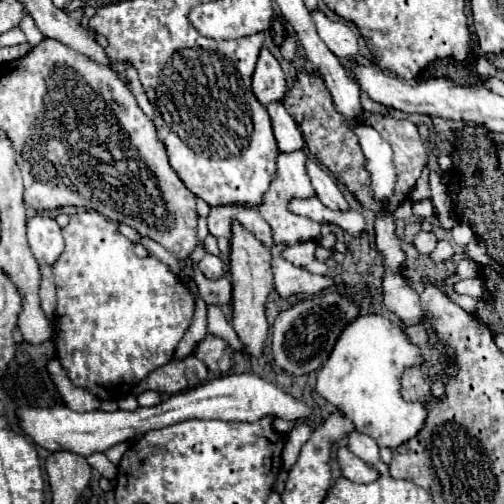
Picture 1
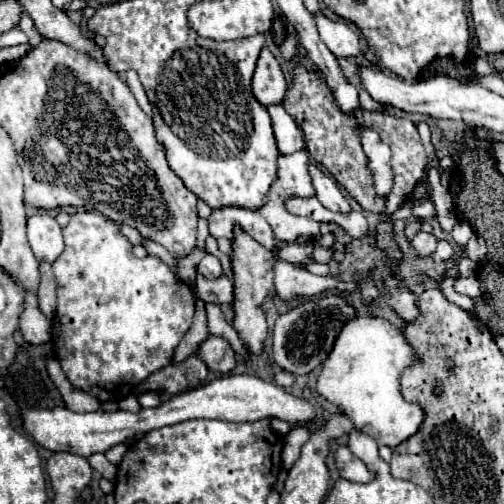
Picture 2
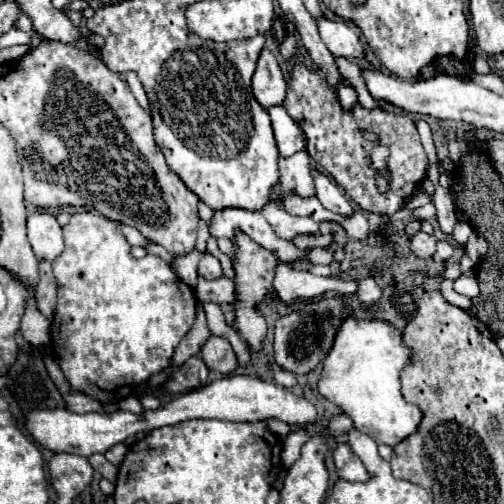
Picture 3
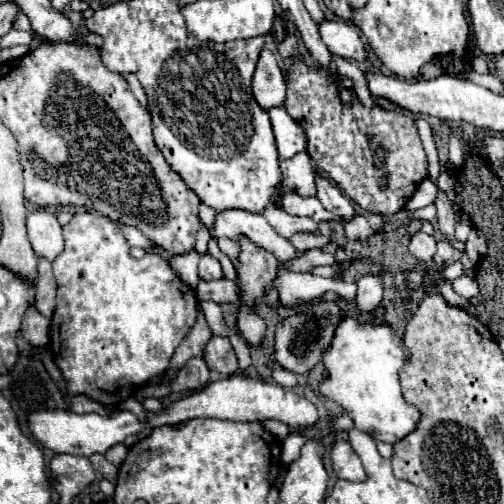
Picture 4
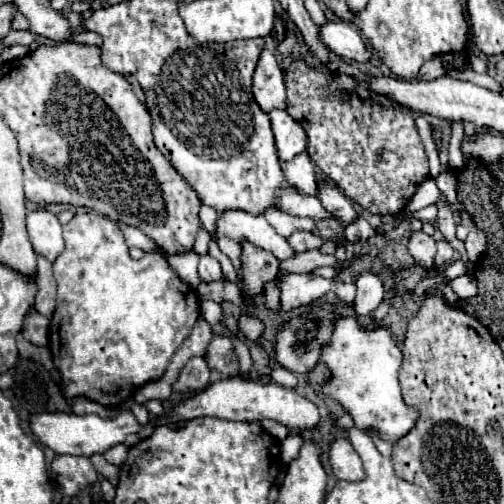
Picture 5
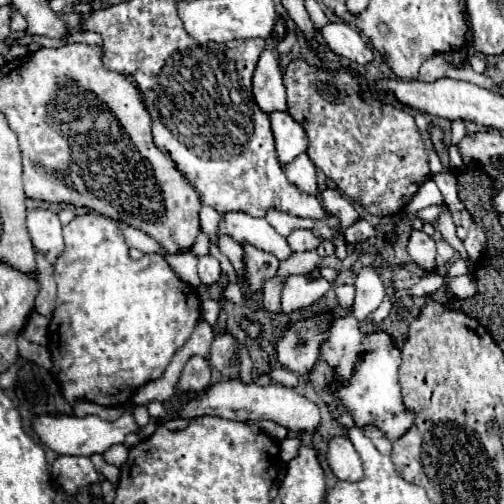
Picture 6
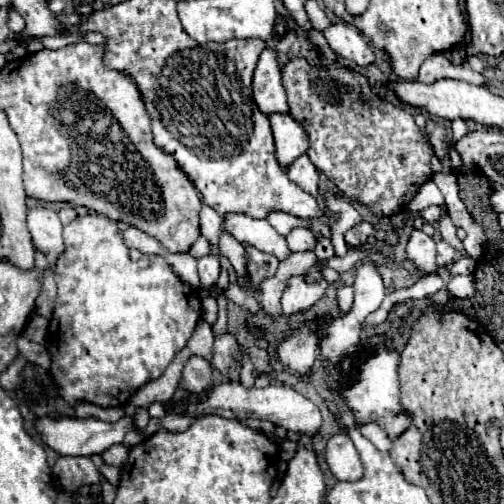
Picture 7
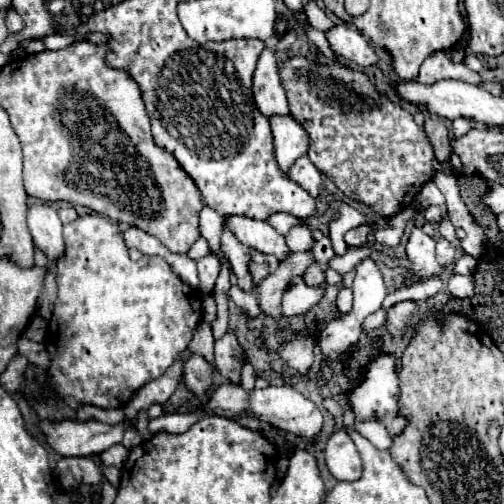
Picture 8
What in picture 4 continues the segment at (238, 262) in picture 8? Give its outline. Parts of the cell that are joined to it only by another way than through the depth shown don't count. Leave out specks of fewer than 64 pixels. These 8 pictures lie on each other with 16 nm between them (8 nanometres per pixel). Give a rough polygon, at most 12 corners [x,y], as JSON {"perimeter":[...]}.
{"perimeter":[[218,238],[220,250],[238,266],[240,246],[230,238]]}

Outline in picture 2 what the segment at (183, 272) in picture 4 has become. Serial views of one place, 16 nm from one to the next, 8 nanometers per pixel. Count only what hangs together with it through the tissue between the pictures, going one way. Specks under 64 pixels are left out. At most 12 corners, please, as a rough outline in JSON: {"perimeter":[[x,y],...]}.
{"perimeter":[[194,248],[176,258],[178,278],[194,286],[196,264],[206,252]]}

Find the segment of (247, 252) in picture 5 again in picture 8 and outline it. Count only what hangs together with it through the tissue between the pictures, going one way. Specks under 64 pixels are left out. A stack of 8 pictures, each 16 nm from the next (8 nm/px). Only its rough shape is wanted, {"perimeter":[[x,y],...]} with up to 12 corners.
{"perimeter":[[252,252],[250,272],[254,284],[272,274],[280,260],[262,252]]}

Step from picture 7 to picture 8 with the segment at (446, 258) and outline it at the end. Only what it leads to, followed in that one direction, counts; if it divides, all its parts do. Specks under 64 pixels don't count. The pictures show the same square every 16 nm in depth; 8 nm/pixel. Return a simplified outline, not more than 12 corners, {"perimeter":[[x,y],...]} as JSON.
{"perimeter":[[444,238],[438,240],[436,254],[442,266],[456,262],[456,248]]}

